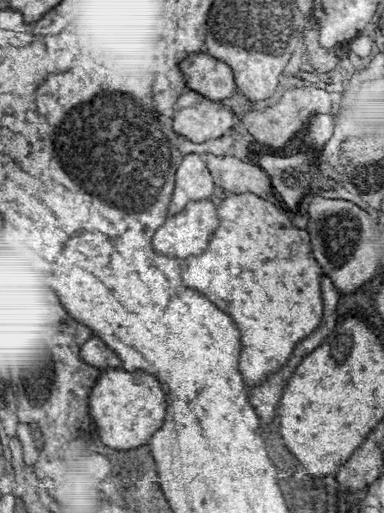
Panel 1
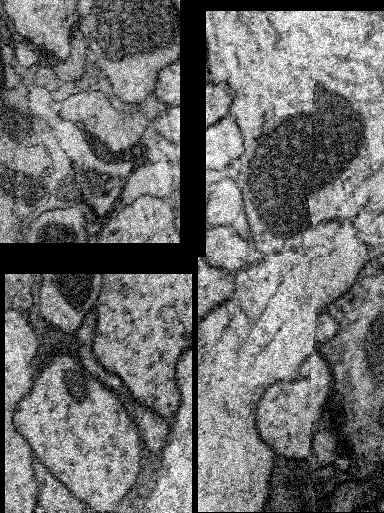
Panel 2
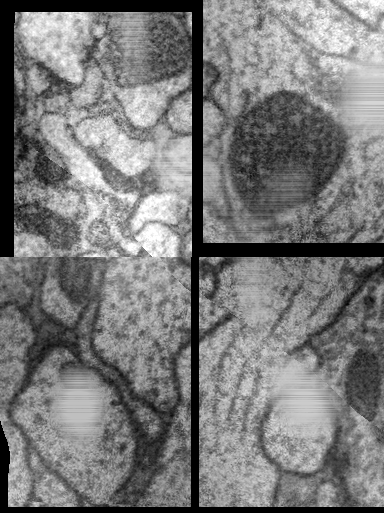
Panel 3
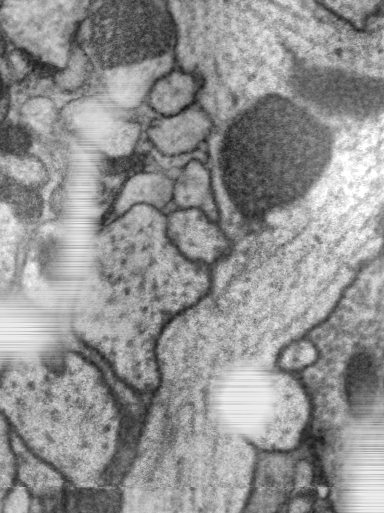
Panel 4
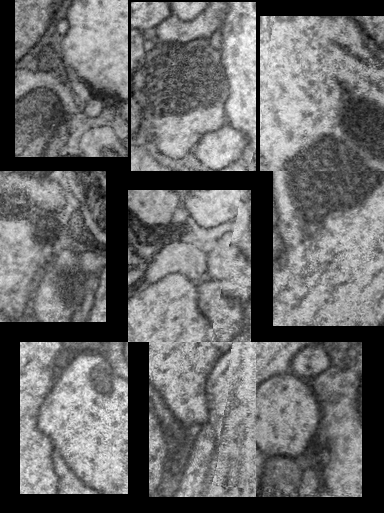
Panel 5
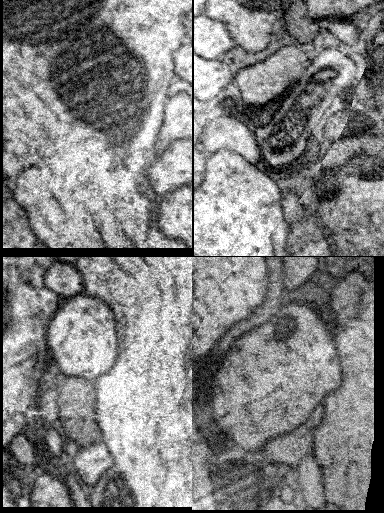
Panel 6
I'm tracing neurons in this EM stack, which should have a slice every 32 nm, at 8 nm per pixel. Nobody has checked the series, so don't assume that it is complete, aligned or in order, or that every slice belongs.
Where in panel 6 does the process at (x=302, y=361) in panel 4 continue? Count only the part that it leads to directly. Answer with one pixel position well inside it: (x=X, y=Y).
(x=64, y=279)

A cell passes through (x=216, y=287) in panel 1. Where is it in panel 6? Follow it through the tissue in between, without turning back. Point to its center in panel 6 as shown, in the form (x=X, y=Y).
(x=234, y=227)

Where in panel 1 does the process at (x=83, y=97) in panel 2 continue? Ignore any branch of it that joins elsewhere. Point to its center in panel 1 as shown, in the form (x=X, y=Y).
(x=274, y=127)

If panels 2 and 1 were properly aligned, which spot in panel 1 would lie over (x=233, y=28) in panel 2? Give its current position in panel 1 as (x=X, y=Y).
(x=179, y=2)

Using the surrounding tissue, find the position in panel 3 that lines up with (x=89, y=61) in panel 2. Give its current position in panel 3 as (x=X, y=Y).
(x=101, y=87)

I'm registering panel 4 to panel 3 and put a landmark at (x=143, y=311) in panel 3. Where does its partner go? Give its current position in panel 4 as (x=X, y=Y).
(x=123, y=293)

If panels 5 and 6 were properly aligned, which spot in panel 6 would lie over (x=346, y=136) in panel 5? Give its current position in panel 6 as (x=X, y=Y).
(x=87, y=21)

